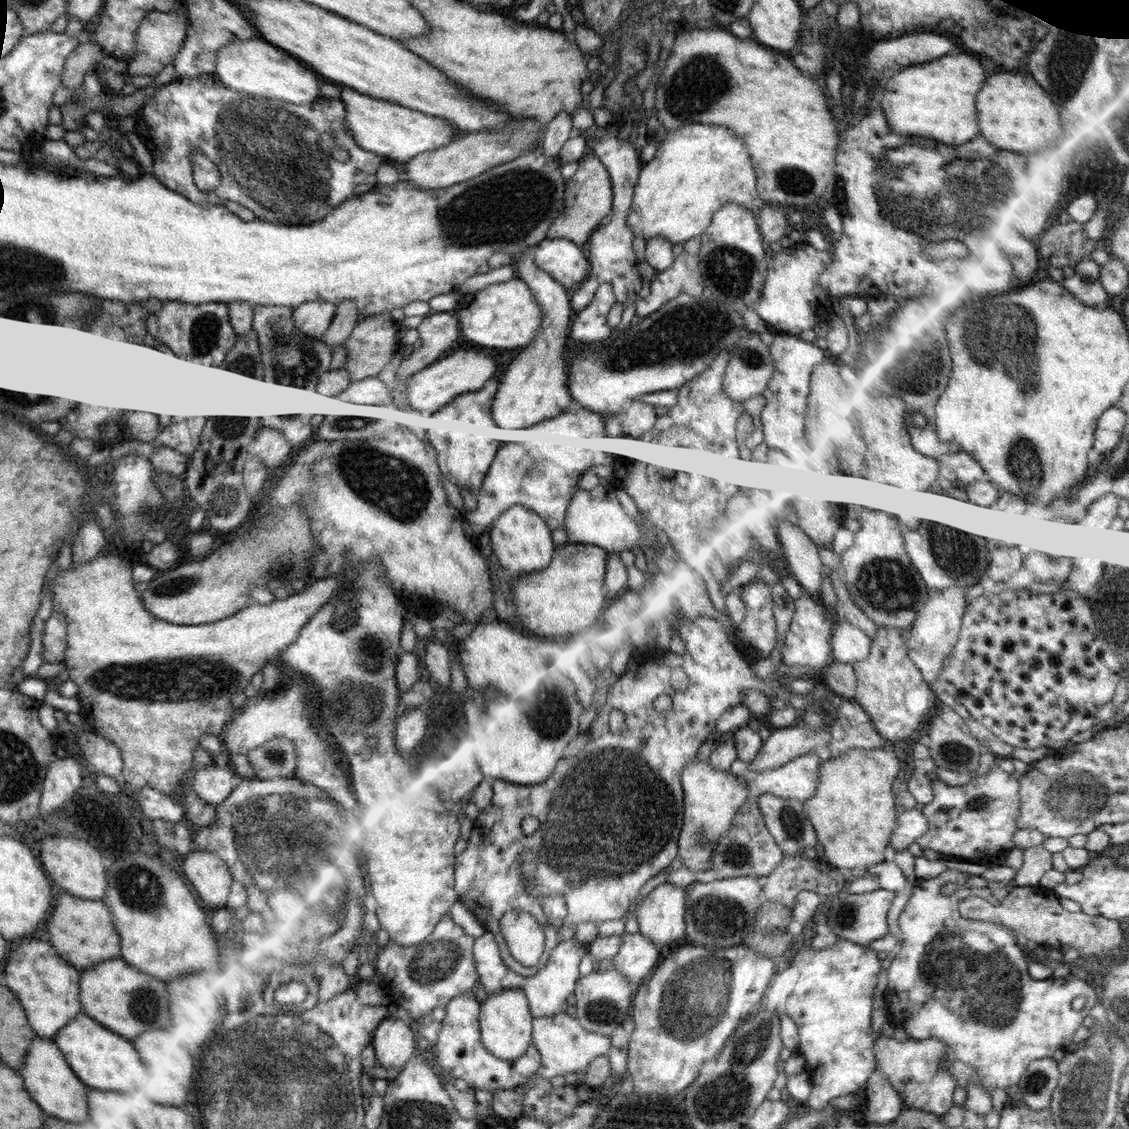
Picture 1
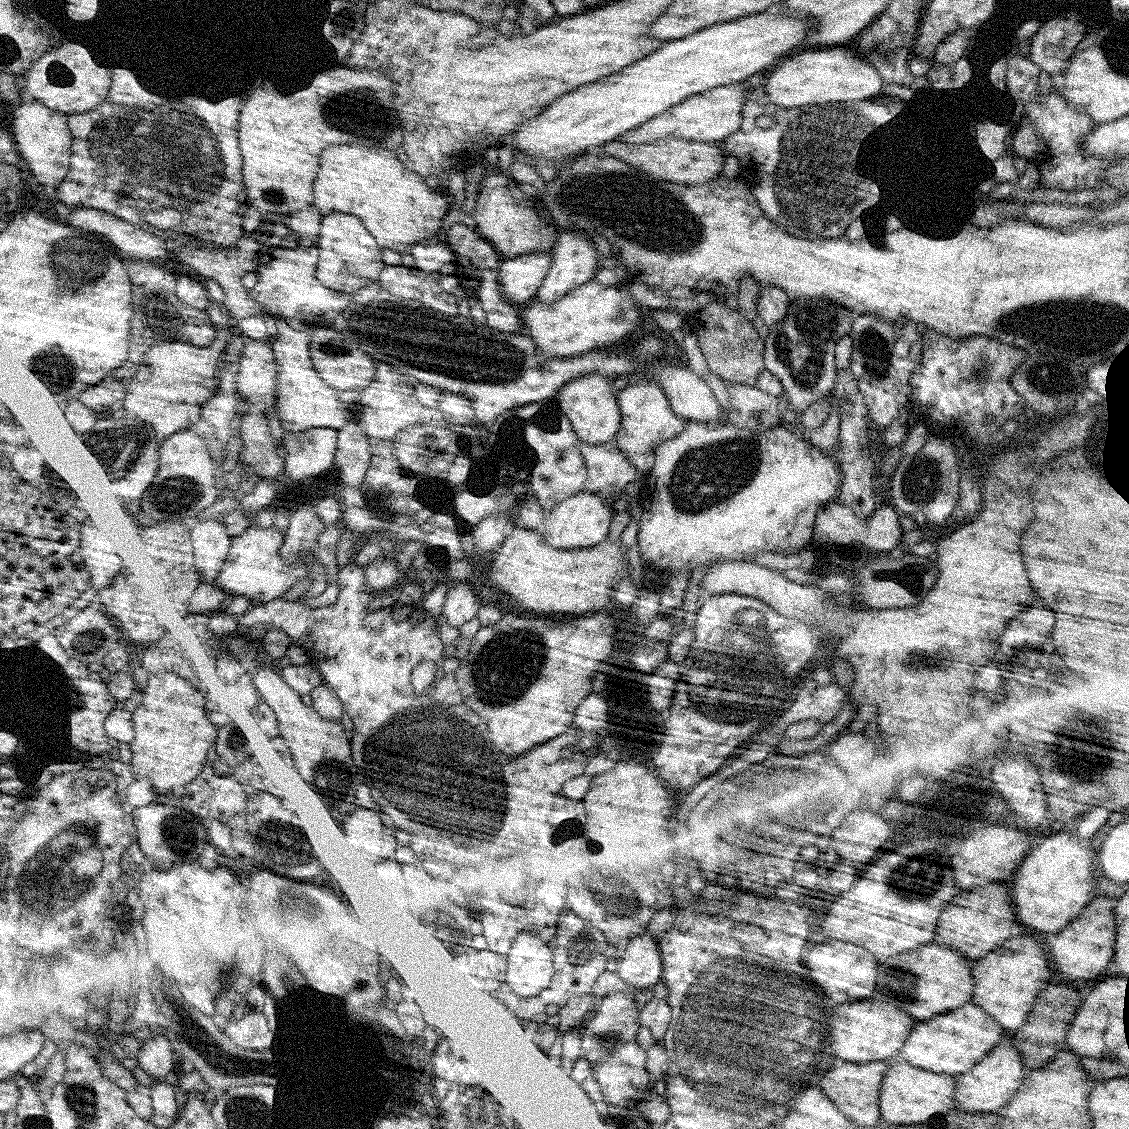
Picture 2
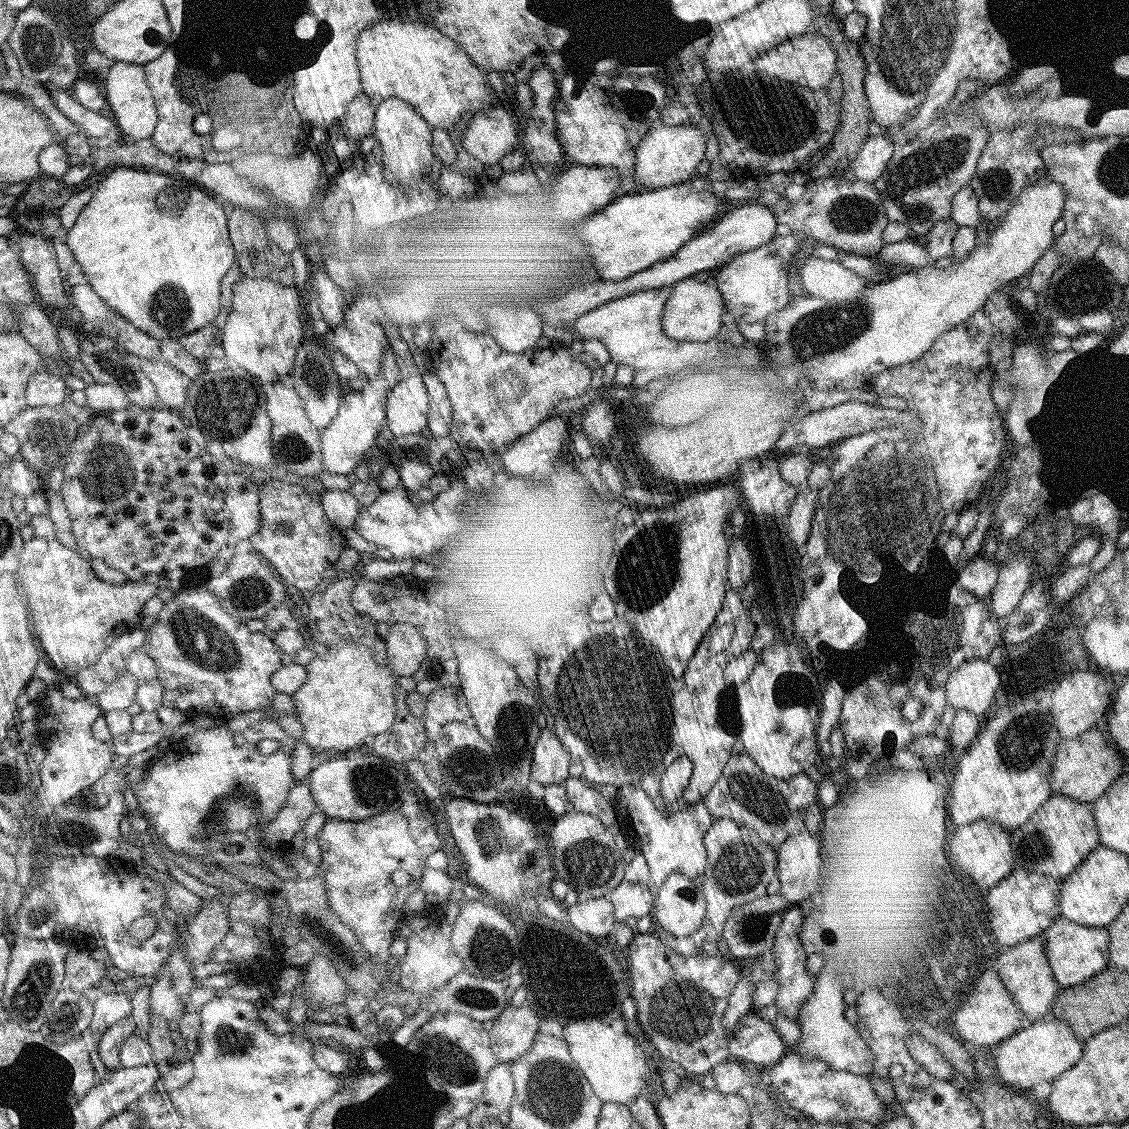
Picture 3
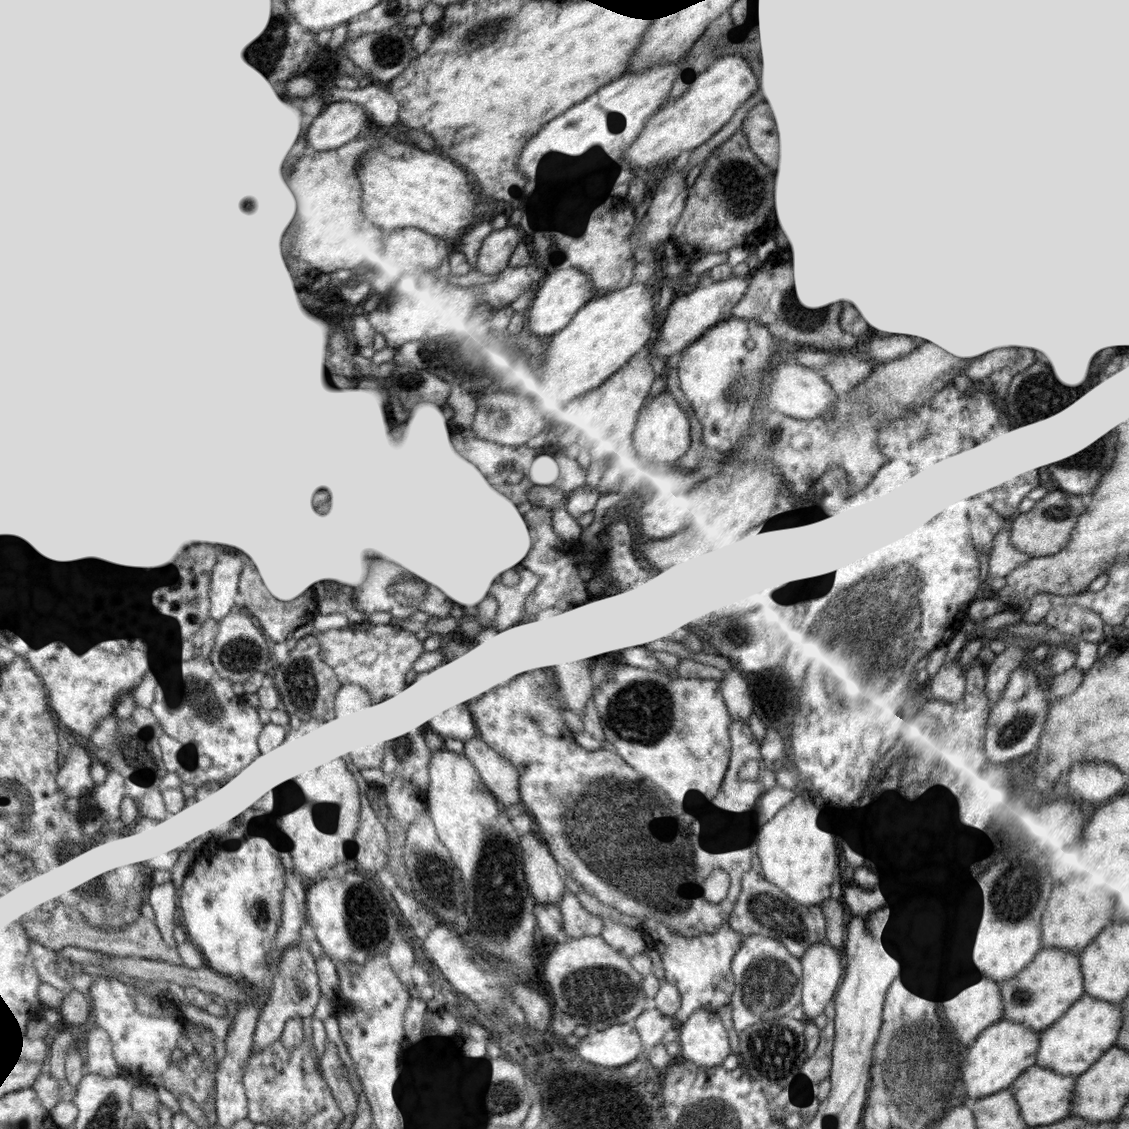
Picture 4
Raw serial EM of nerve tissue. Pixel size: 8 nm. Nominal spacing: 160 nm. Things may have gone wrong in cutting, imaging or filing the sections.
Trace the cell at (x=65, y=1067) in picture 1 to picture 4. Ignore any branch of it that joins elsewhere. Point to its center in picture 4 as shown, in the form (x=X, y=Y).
(x=1099, y=1094)

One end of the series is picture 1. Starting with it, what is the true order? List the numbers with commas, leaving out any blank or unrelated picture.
1, 2, 3, 4

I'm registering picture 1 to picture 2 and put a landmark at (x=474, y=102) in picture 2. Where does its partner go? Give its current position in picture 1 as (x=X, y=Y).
(x=605, y=82)

